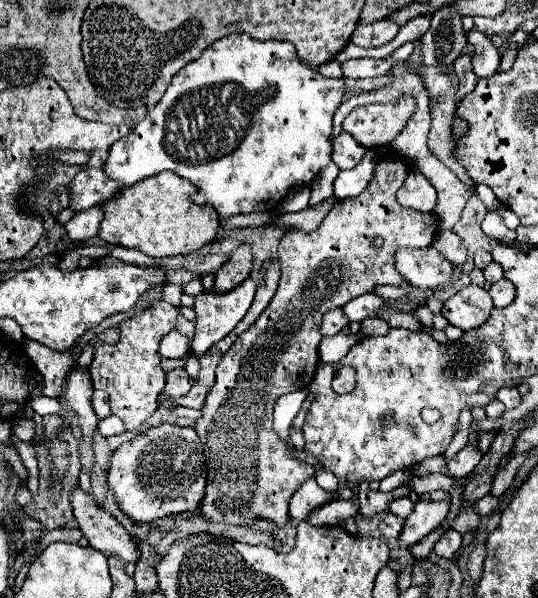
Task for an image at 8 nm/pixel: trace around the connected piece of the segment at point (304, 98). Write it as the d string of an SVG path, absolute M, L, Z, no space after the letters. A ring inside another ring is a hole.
M233 33L233 35L227 35L227 37L219 39L219 41L215 41L213 45L209 45L209 49L205 49L205 53L203 53L199 59L191 61L189 65L185 65L185 67L173 77L169 89L167 89L165 95L161 97L161 101L145 115L145 119L133 129L133 133L131 133L129 137L125 137L125 139L119 139L117 145L111 147L109 159L107 159L105 167L103 167L103 171L105 171L111 179L119 181L123 187L135 185L137 181L141 181L141 179L145 179L145 177L151 177L151 175L157 175L157 173L161 173L161 171L173 171L173 173L177 173L179 177L191 181L191 183L199 189L197 195L193 195L193 201L195 201L197 205L203 205L203 203L213 205L213 207L217 209L217 213L219 213L221 219L229 219L229 217L241 215L241 213L271 211L281 199L287 197L287 193L289 193L291 189L295 189L295 187L299 187L299 185L309 185L309 183L319 175L319 171L325 169L325 167L331 163L331 153L333 153L333 115L335 115L337 107L341 105L343 93L345 93L343 79L323 77L319 71L315 71L315 69L311 69L309 65L301 63L301 61L297 59L295 47L293 47L289 41L257 41L257 39L253 39L253 37L245 35L245 33L241 33L241 35L239 35L239 33ZM169 109L171 109L171 113L169 113L169 135L167 135L165 125L167 125L167 111L169 111ZM165 137L169 137L171 147L173 147L173 153L169 153L169 149L165 149ZM217 153L227 153L227 155L223 155L221 159L205 161L205 157L217 157ZM173 155L189 155L189 157L199 159L199 161L173 161Z

